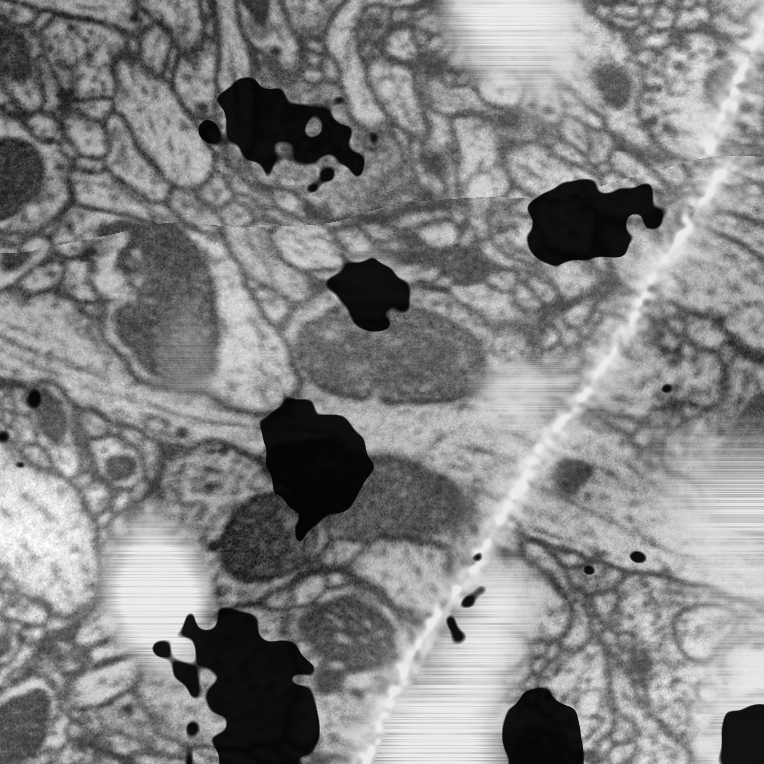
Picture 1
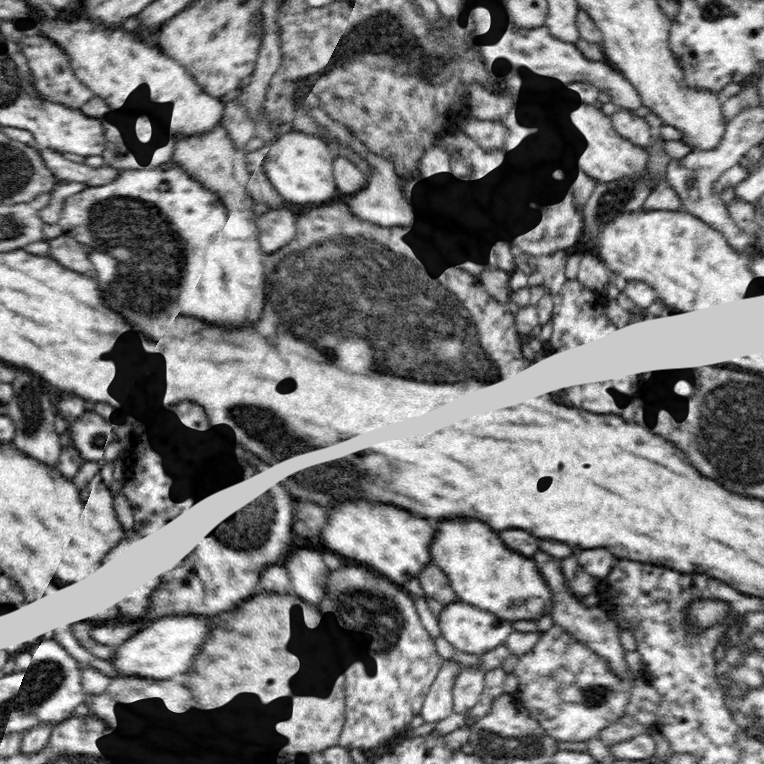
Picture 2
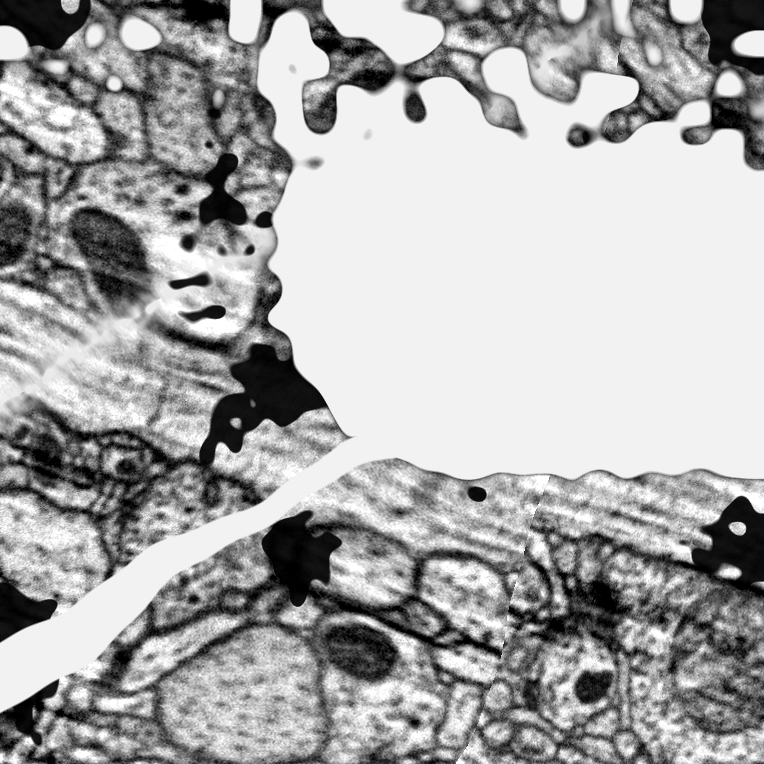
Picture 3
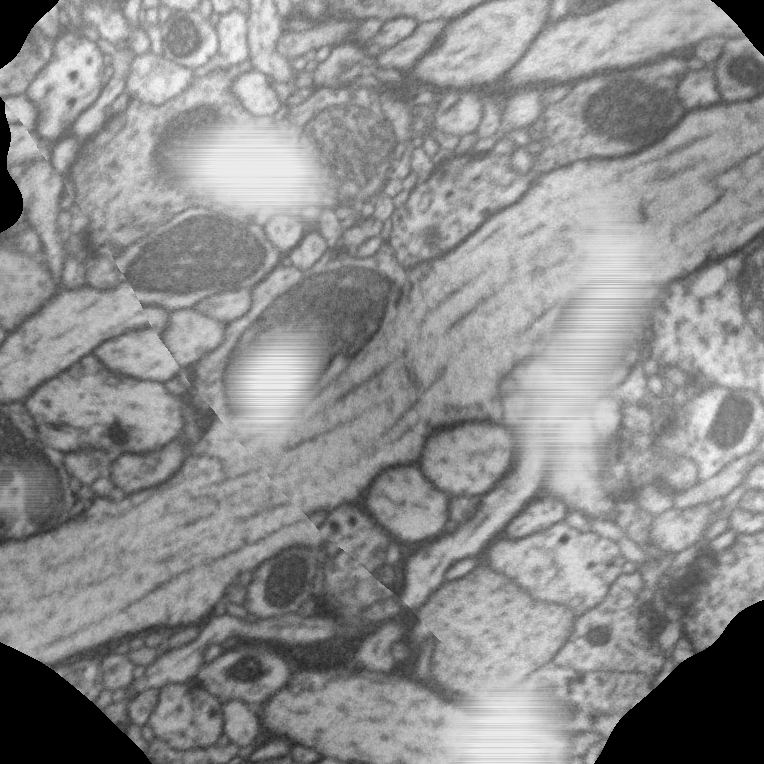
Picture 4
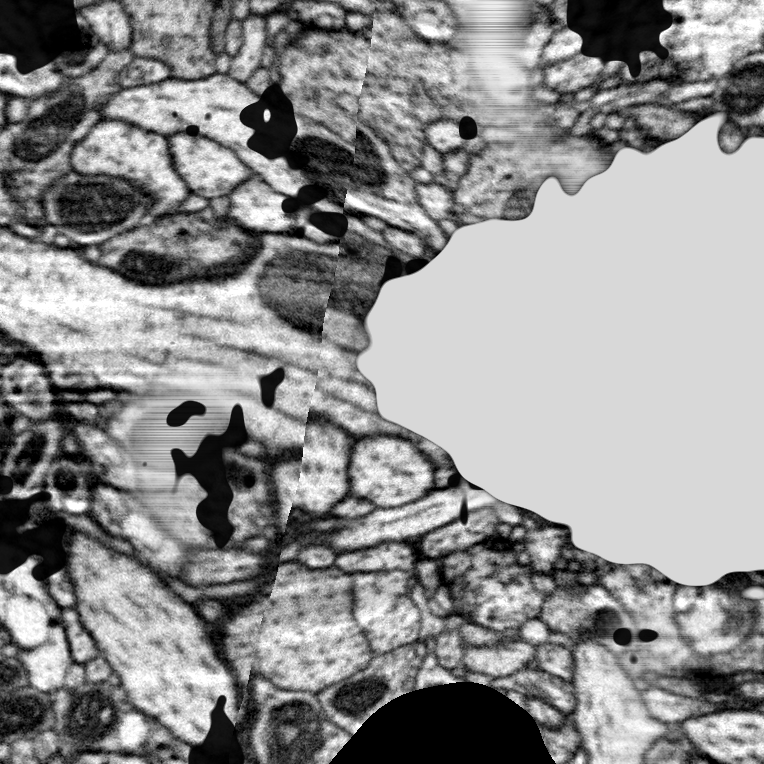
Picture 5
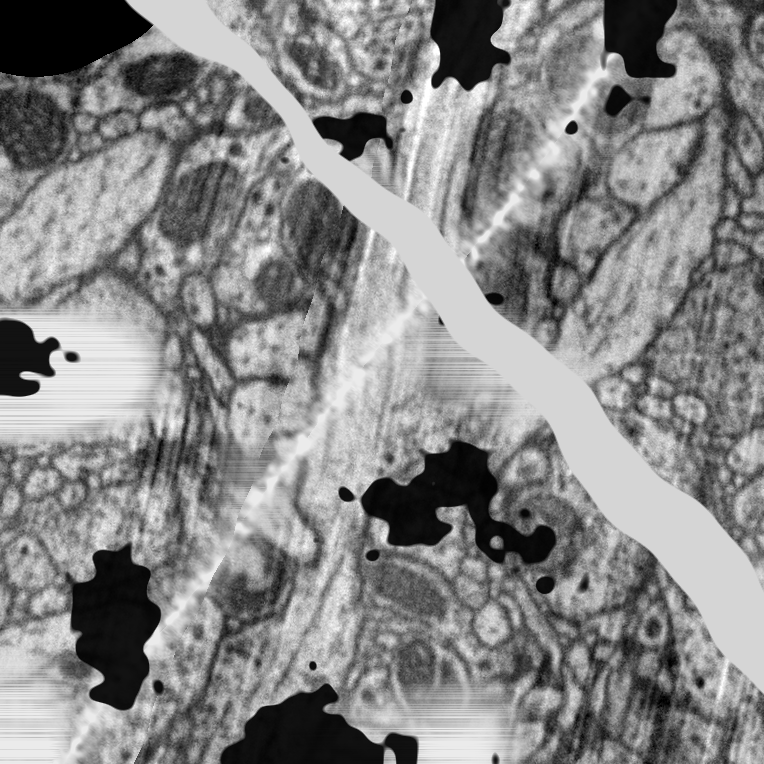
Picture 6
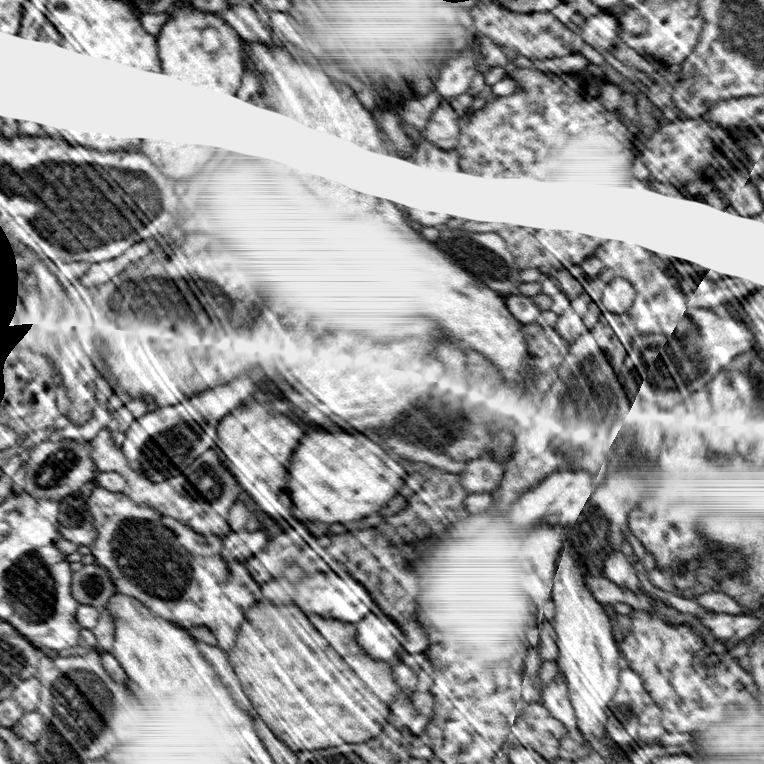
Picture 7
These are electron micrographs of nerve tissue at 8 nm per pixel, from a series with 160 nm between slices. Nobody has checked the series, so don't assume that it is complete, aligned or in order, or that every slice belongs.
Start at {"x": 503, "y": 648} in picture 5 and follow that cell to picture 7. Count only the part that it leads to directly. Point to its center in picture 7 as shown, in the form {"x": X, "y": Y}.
{"x": 539, "y": 731}

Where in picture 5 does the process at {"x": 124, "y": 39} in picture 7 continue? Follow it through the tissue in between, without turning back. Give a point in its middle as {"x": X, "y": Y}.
{"x": 118, "y": 148}

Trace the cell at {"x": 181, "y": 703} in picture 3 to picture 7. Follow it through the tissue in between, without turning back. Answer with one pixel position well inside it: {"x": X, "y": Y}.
{"x": 306, "y": 685}

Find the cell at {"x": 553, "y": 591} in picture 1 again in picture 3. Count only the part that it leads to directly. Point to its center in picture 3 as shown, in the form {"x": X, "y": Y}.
{"x": 475, "y": 600}

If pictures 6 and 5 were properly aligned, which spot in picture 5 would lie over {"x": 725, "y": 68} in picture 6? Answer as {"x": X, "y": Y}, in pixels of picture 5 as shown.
{"x": 95, "y": 94}

